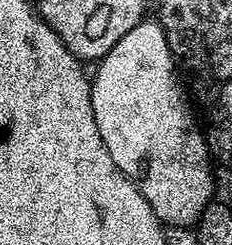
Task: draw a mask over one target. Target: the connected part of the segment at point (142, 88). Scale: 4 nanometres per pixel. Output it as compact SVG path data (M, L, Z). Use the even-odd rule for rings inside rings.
M144 18L137 26L133 26L133 30L129 30L129 34L111 53L98 61L96 68L99 69L95 76L93 72L91 80L91 105L107 153L113 162L117 162L127 179L135 181L140 194L145 202L149 202L159 221L177 228L194 225L216 199L215 176L211 173L213 157L207 151L207 140L203 137L200 121L185 95L184 85L183 88L179 85L177 61L171 54L163 28L154 19Z

